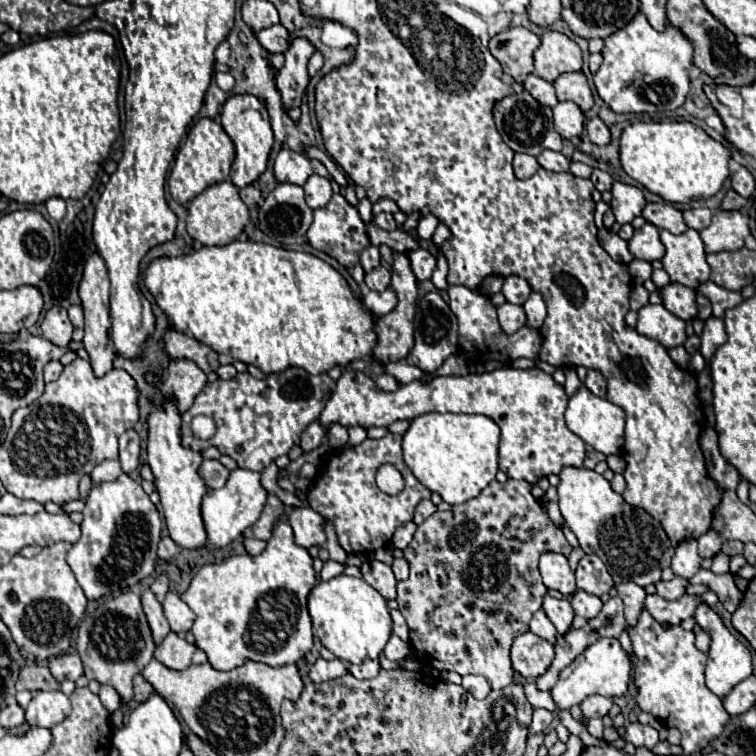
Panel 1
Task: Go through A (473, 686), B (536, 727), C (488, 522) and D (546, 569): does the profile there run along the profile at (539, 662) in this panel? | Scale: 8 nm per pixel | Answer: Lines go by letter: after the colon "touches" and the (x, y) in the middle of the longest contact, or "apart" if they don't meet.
A: apart
B: apart
C: touches (509, 651)
D: apart

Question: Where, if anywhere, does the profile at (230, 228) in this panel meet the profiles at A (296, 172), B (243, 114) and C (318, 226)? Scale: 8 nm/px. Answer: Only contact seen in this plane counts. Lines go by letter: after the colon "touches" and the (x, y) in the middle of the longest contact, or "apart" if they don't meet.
A: apart
B: touches (234, 184)
C: apart

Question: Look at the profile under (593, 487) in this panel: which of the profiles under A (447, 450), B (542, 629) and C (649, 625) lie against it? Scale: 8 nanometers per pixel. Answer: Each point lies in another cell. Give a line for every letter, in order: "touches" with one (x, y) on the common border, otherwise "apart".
A: apart
B: apart
C: apart

